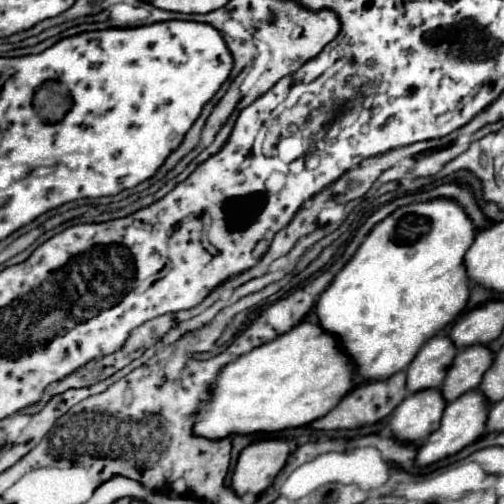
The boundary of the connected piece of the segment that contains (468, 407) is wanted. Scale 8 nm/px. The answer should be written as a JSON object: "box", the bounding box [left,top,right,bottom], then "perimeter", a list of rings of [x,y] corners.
{"box":[416,390,488,468],"perimeter":[[[472,390],[470,394],[464,394],[462,398],[448,402],[440,428],[436,432],[432,432],[418,448],[418,458],[416,458],[416,466],[418,468],[426,468],[434,462],[440,462],[452,454],[458,454],[462,448],[466,448],[468,444],[476,442],[484,430],[486,430],[486,416],[488,416],[488,402],[486,398],[482,398],[482,394],[478,390]]]}

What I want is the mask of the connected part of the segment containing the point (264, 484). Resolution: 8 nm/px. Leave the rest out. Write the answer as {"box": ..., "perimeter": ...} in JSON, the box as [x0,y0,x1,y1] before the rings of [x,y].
{"box":[232,440,290,496],"perimeter":[[[284,440],[254,442],[240,452],[236,470],[232,474],[232,490],[238,496],[262,494],[272,486],[276,474],[284,468],[290,456],[290,446]]]}

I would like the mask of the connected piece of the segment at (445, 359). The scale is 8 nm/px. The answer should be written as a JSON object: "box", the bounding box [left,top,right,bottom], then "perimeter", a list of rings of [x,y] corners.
{"box":[406,336,456,392],"perimeter":[[[446,336],[430,338],[406,370],[406,388],[410,392],[438,390],[444,382],[450,362],[456,356],[456,346]]]}

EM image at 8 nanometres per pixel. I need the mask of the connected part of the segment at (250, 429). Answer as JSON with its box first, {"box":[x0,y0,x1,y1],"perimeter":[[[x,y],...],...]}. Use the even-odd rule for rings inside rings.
{"box":[192,322,354,438],"perimeter":[[[302,322],[276,340],[266,342],[248,354],[242,354],[218,372],[208,408],[204,412],[196,412],[194,416],[192,434],[200,438],[228,438],[236,434],[272,434],[288,428],[308,426],[310,422],[326,416],[342,400],[342,396],[352,390],[352,376],[354,364],[346,354],[342,354],[338,340],[332,334],[324,332],[318,324]]]}

